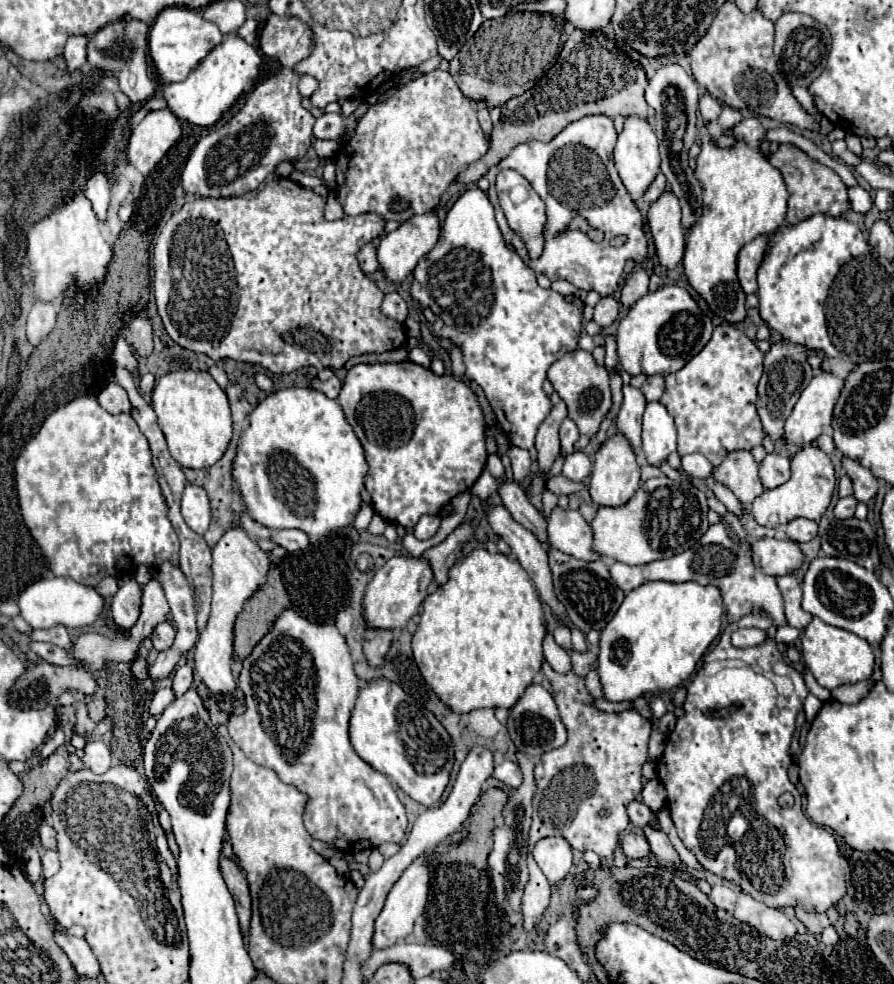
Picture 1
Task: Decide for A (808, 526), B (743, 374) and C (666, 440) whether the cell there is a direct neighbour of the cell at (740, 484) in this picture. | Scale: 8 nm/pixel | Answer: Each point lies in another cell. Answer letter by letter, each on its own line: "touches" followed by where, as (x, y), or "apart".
A: apart
B: touches (731, 451)
C: apart

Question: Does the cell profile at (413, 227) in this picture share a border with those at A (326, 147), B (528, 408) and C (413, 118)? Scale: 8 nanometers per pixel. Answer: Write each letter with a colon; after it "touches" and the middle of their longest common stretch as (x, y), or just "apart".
A: apart
B: touches (430, 249)
C: touches (418, 213)

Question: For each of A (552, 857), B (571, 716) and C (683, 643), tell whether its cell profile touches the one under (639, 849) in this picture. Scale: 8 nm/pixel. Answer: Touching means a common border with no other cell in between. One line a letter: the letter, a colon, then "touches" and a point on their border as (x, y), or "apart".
A: apart
B: touches (620, 835)
C: apart

